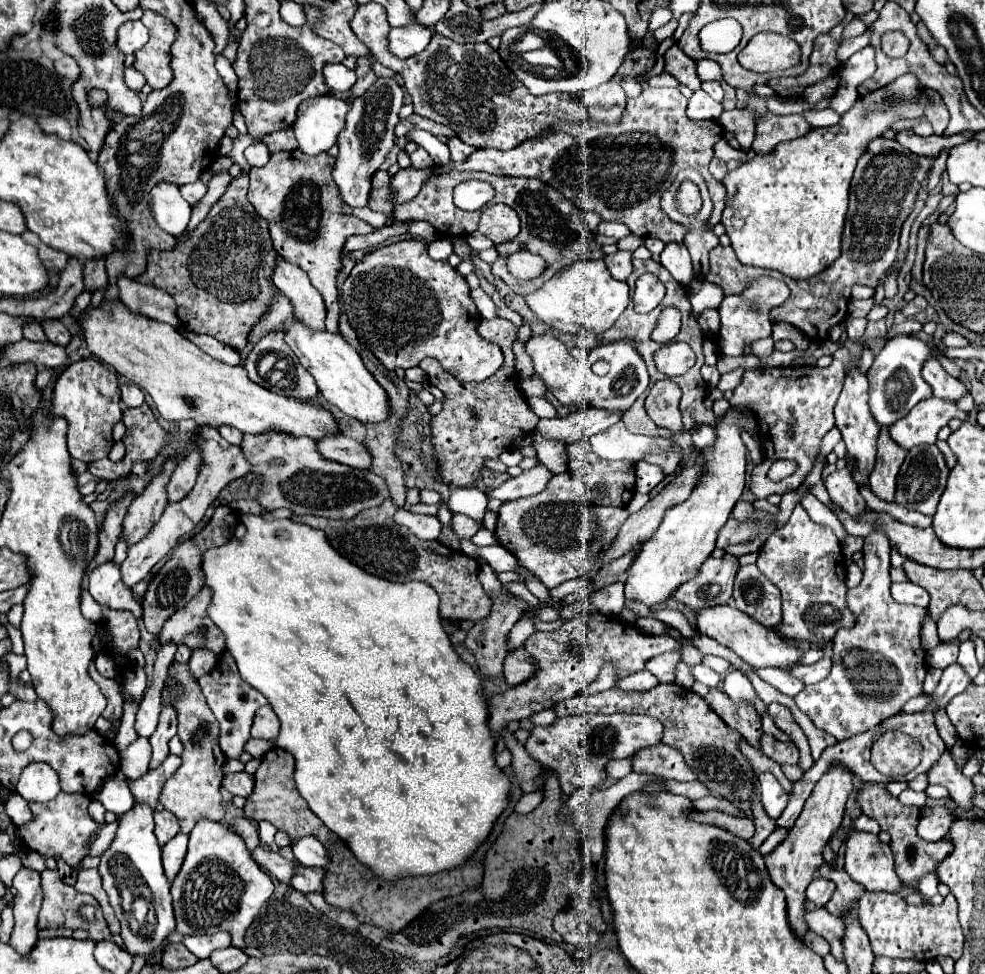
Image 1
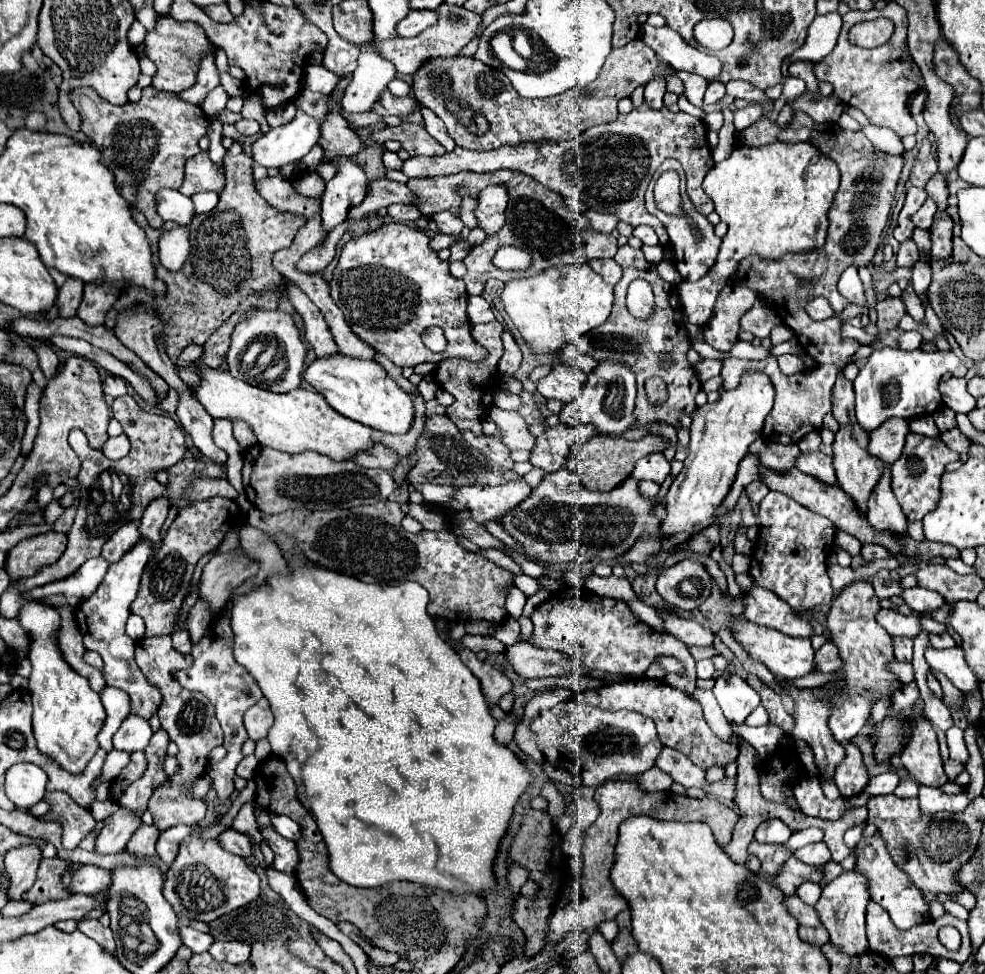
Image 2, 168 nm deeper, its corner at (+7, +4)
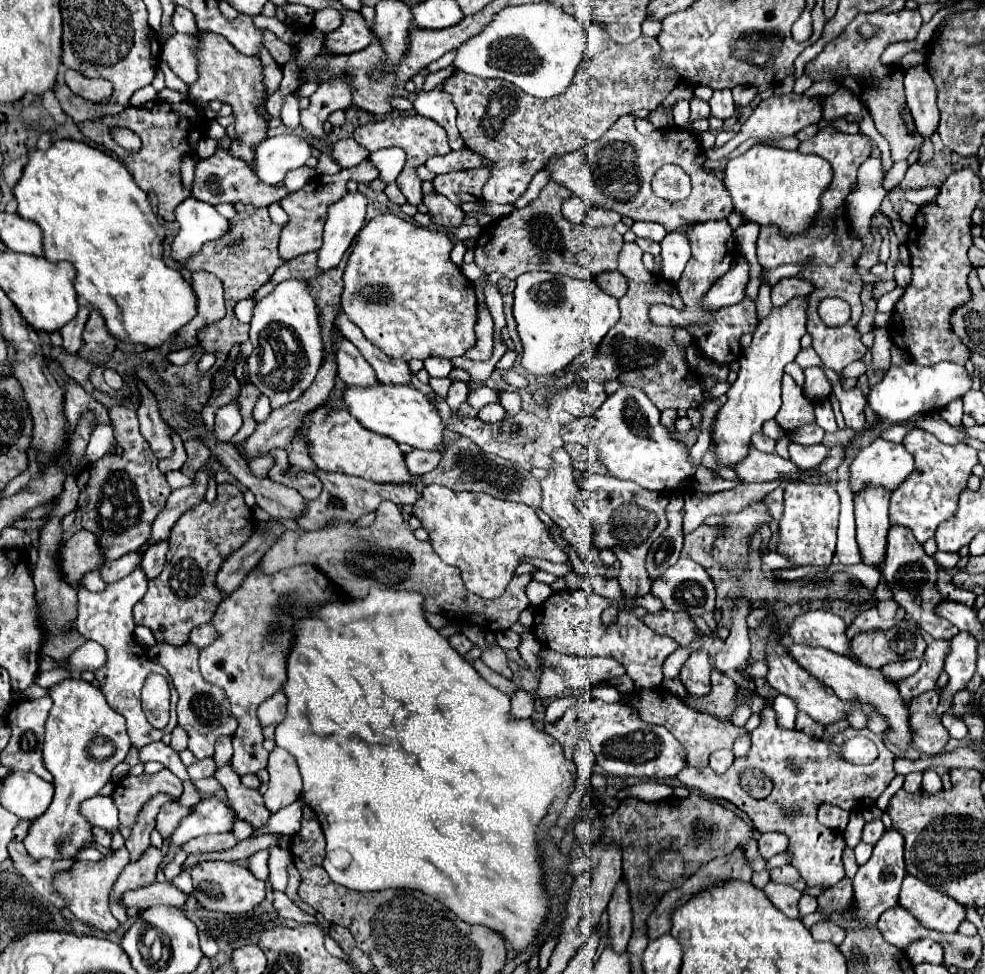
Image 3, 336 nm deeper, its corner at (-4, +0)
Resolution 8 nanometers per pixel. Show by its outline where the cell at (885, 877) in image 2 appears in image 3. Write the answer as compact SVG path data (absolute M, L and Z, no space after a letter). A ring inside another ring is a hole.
M906 875L900 891L900 905L908 909L924 927L940 933L956 933L966 919L966 909L946 893L932 889L924 881Z

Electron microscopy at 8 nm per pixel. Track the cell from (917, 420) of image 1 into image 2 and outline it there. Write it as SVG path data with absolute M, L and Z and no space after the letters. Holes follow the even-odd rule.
M891 417L889 421L885 421L885 425L881 425L881 429L875 429L871 433L869 453L879 457L881 461L893 463L903 451L907 433L909 421L897 421L897 417Z

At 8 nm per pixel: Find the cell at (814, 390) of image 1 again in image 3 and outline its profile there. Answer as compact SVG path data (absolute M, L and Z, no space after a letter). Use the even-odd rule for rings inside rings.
M786 373L782 385L782 407L774 417L782 429L792 429L804 421L814 421L814 403L802 395L802 389Z

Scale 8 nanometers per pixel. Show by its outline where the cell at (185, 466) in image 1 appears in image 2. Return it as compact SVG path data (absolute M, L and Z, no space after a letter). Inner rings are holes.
M159 497L157 501L151 501L149 507L145 509L143 517L141 517L141 525L139 525L139 531L141 531L141 537L147 537L153 541L153 545L159 541L159 529L161 525L165 523L167 519L167 513L169 513L169 501Z

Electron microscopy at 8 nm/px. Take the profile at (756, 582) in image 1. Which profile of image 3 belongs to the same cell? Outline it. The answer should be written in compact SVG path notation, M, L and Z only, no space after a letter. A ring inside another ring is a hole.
M820 609L820 611L808 611L796 617L792 629L786 631L786 635L792 637L794 643L824 647L838 655L856 659L850 651L850 639L846 637L846 629L848 625L844 623L842 617Z

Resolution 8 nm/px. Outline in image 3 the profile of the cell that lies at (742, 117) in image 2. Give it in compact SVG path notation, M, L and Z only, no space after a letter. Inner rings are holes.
M782 95L782 97L770 97L760 101L760 105L752 111L748 121L742 125L742 137L756 137L756 139L782 139L788 135L796 135L806 125L818 123L822 119L822 97L806 97L806 95Z

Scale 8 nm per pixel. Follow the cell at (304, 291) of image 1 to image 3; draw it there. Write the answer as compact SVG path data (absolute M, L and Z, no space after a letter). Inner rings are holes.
M340 339L338 341L338 377L346 385L356 385L356 387L372 387L378 383L374 369L368 365L368 361L360 355L360 351L348 341Z

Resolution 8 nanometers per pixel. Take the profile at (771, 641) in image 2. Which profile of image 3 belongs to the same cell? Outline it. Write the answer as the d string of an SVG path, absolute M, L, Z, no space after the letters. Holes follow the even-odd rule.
M790 645L788 647L790 655L806 669L810 671L816 679L820 679L824 685L832 687L834 693L842 701L860 701L866 705L872 705L878 715L882 715L888 721L888 733L886 739L896 745L900 751L906 751L912 745L912 727L910 727L910 711L908 703L900 697L900 691L894 681L886 679L880 669L870 669L860 665L858 661L852 661L850 657L832 653L828 649L816 649L816 647L806 647L806 645Z

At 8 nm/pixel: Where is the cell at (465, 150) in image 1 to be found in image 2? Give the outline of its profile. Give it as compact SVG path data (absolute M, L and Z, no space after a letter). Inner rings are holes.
M423 107L423 119L425 119L425 129L427 129L447 151L453 151L453 149L455 149L455 141L449 137L449 133L447 133L447 129L445 129L445 123L443 123L439 117L435 117L433 111L429 111L429 109L425 109L425 107Z

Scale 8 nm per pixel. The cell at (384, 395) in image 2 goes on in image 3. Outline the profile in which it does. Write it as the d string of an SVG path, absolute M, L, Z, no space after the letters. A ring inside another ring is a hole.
M374 385L374 387L346 387L344 399L348 411L370 431L388 435L396 443L406 443L414 449L442 451L444 445L444 423L434 407L418 389L412 385Z

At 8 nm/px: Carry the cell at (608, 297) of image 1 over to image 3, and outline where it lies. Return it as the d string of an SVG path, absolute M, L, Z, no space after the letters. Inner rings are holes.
M530 271L516 279L514 319L524 349L520 365L528 373L542 377L564 371L574 357L596 349L608 329L618 323L620 311L618 299L602 293L596 281L572 279L548 271Z

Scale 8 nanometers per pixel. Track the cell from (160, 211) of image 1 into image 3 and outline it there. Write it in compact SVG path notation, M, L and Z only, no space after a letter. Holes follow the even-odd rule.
M188 197L176 207L176 221L180 223L180 233L171 246L174 261L192 257L206 241L216 241L230 229L230 219L194 197Z

